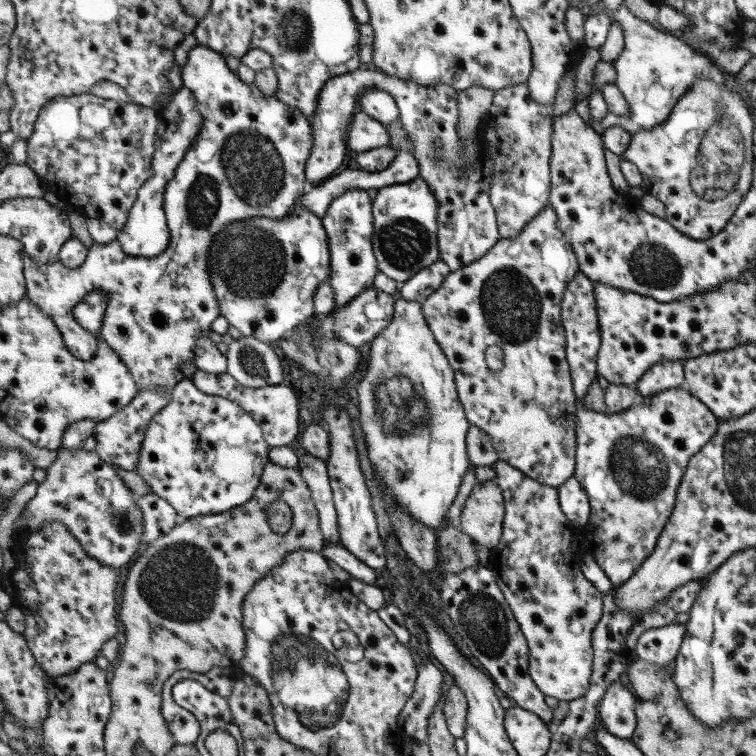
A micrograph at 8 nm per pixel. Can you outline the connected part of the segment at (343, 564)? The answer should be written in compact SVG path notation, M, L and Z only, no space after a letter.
M326 541L323 553L327 559L332 560L353 578L368 582L369 584L373 584L373 582L377 580L377 573L379 573L379 571L371 568L371 566L365 564L362 560L359 560L359 558L352 552L349 552L344 545Z

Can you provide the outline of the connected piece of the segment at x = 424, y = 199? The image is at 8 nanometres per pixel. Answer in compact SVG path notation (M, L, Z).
M419 177L405 184L393 184L378 189L373 202L376 222L373 245L380 271L402 285L421 270L441 261L438 231L440 205L431 185Z

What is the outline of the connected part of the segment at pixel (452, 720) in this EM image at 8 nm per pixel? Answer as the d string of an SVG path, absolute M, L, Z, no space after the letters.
M453 685L443 699L443 712L448 720L450 731L456 738L464 738L468 730L469 700L459 686Z

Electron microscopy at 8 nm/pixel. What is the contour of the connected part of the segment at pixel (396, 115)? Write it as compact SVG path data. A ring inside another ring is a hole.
M368 89L359 97L360 110L385 125L400 118L400 108L395 97L385 89Z

